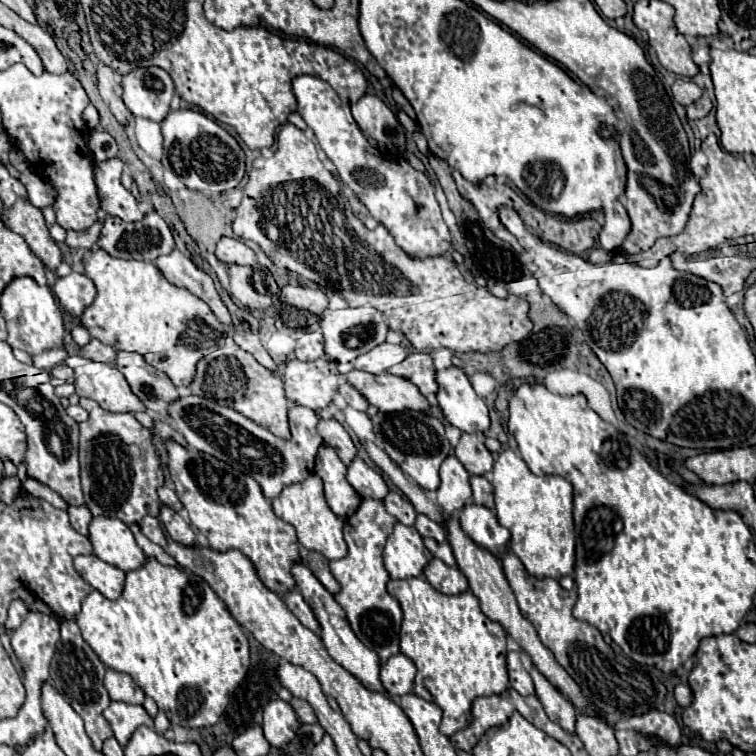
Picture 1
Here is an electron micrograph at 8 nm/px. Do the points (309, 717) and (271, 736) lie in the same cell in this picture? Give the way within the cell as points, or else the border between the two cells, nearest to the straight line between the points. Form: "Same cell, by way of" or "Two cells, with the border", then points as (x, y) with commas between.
Two cells, with the border (289, 702), (292, 705), (292, 708), (294, 708), (294, 712), (296, 712), (296, 714), (298, 715), (298, 720), (301, 720), (303, 726)

